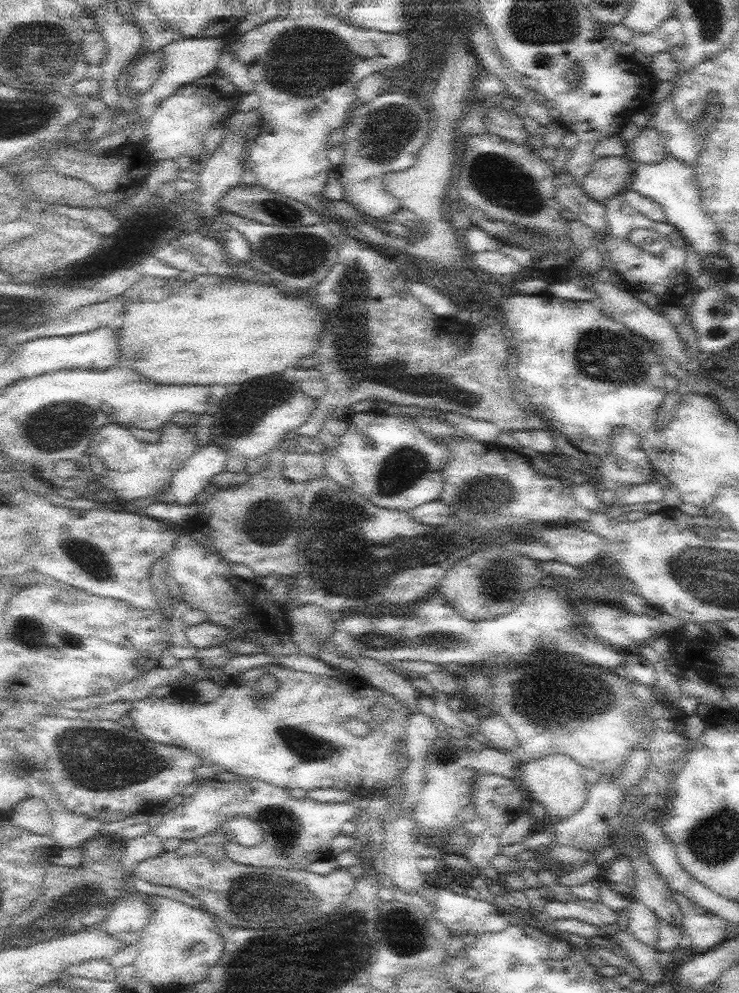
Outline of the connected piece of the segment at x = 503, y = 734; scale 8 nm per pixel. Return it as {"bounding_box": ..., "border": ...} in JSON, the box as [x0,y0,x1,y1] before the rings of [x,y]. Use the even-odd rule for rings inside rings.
{"bounding_box":[480,713,519,751],"border":[[[491,713],[481,715],[481,722],[480,738],[489,745],[506,751],[513,751],[517,748],[519,740],[516,733],[500,715]]]}

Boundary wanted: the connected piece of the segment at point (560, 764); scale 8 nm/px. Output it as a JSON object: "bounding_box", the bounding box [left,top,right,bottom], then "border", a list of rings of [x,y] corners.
{"bounding_box":[519,754,590,820],"border":[[[549,754],[542,759],[531,760],[519,771],[520,784],[539,802],[548,814],[548,820],[568,818],[576,814],[586,804],[590,785],[585,779],[586,770],[568,754]]]}

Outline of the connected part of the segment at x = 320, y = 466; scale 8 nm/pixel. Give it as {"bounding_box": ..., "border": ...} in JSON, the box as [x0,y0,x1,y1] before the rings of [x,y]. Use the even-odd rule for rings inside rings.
{"bounding_box":[283,453,326,483],"border":[[[286,453],[283,467],[284,476],[290,482],[306,483],[326,473],[324,458],[320,453]]]}

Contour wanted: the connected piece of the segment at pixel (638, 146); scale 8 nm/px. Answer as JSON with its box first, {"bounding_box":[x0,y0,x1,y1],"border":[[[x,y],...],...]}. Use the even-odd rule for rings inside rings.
{"bounding_box":[628,124,669,165],"border":[[[652,124],[642,128],[640,135],[628,144],[628,149],[629,156],[641,165],[662,161],[669,154],[658,130]]]}

